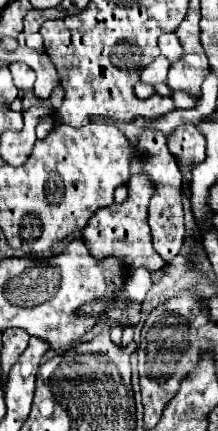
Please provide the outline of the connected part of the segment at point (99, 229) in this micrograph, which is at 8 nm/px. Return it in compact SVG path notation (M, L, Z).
M146 173L132 175L128 181L128 199L124 203L114 203L110 207L104 207L96 211L82 235L82 241L90 249L94 259L106 259L106 257L116 257L124 269L134 271L138 267L142 269L160 269L164 265L164 259L154 251L152 239L150 239L150 227L146 223L148 215L148 201L150 195L154 193L154 183L148 179Z

